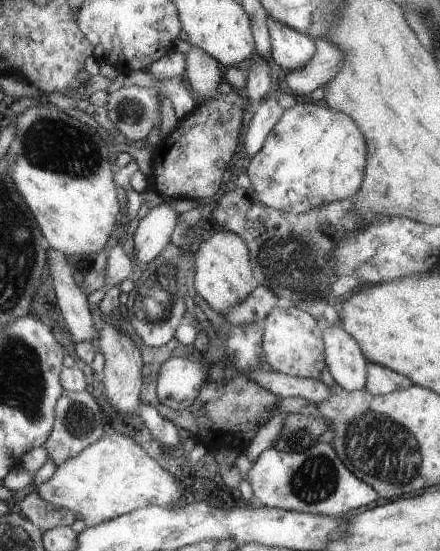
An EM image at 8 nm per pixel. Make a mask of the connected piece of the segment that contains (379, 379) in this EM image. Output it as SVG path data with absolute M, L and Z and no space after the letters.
M366 360L366 383L364 389L372 395L384 395L396 390L403 390L410 387L412 382L403 375L397 374L392 370L369 363Z

